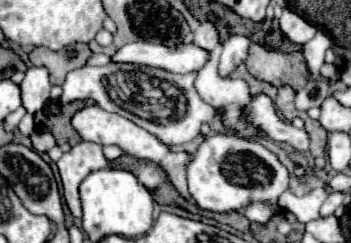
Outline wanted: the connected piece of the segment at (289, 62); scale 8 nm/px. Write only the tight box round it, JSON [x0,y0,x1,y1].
[246,43,310,91]

